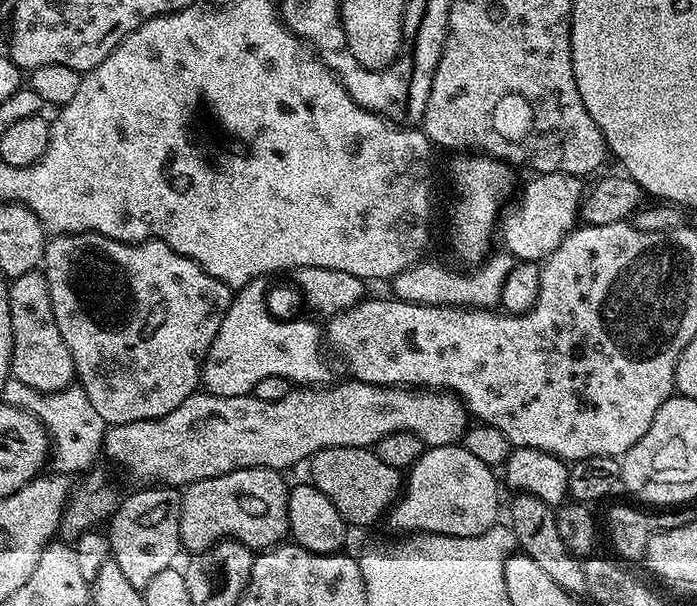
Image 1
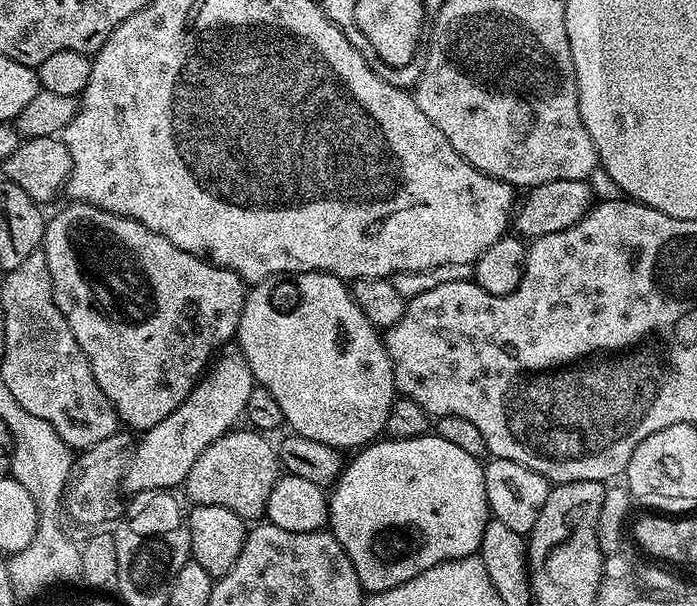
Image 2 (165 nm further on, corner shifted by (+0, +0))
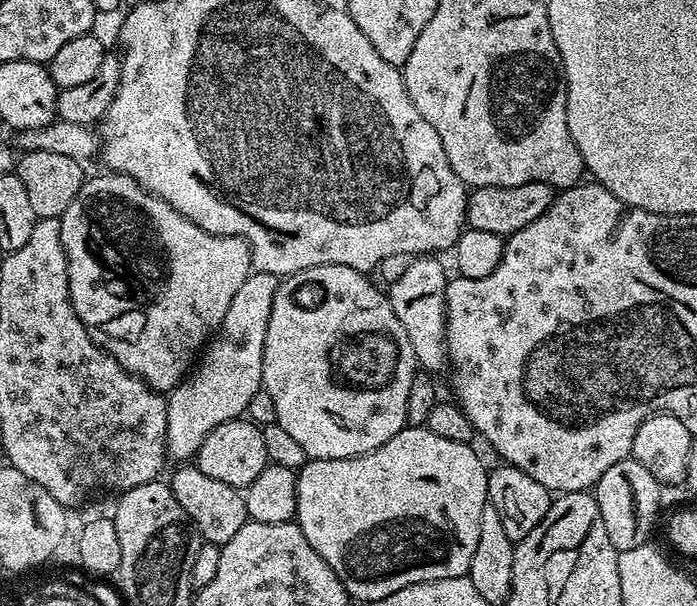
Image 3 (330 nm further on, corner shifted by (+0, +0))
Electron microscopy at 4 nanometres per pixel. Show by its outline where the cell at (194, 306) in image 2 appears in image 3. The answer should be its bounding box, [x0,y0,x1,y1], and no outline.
[60,171,252,394]

